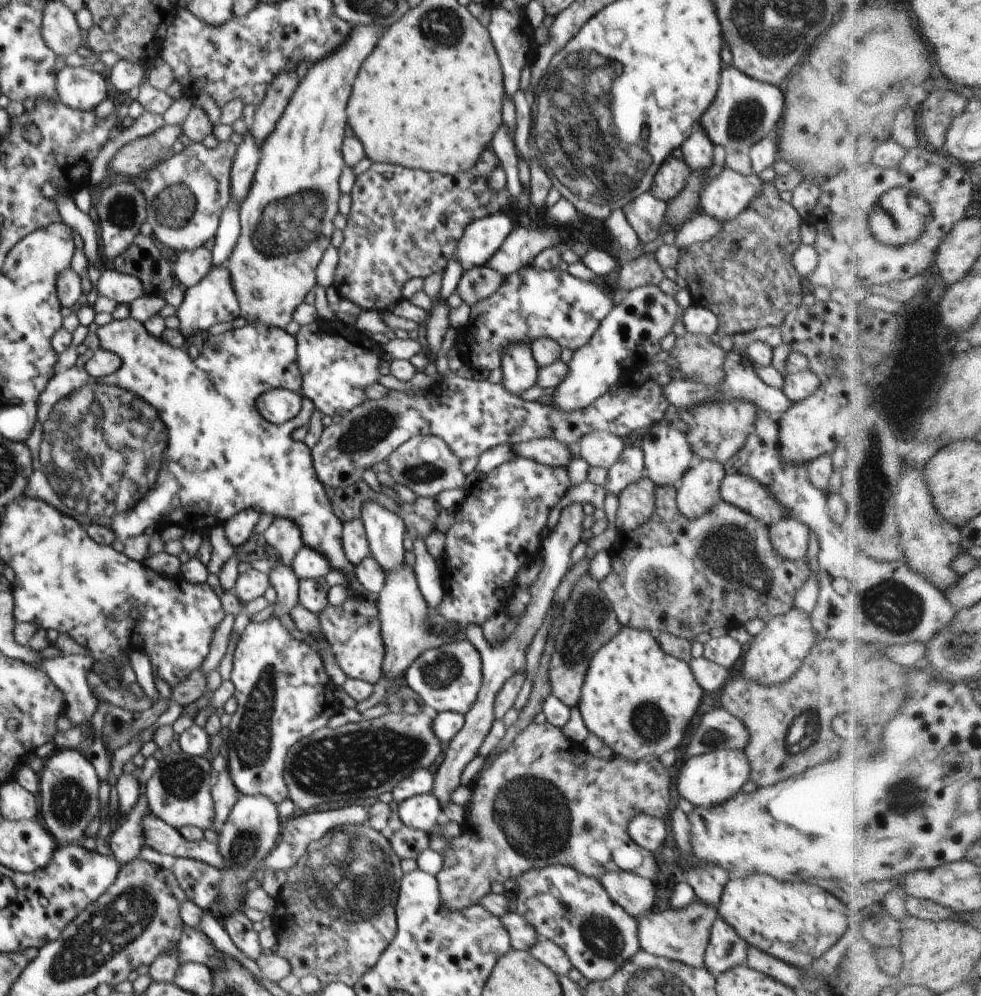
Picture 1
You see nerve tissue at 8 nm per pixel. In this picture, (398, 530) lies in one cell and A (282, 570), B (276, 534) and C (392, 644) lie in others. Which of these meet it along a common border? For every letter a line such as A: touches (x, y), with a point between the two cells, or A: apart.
A: apart
B: apart
C: touches (394, 569)

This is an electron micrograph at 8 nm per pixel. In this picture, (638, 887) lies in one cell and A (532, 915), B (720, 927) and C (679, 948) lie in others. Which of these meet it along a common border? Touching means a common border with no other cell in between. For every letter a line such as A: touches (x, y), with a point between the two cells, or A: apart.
A: touches (614, 901)
B: apart
C: touches (642, 915)

